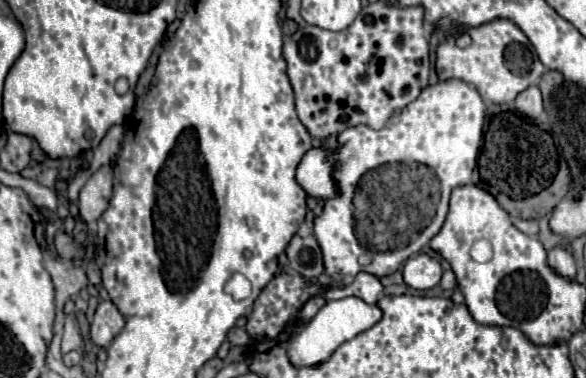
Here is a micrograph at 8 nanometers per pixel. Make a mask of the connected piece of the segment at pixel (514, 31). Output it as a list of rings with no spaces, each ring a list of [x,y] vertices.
[[[495,18],[487,24],[465,28],[465,30],[473,40],[467,48],[457,48],[451,34],[439,42],[437,64],[435,64],[439,80],[451,80],[451,78],[463,80],[469,86],[473,86],[483,96],[483,100],[495,104],[509,104],[527,86],[537,84],[543,72],[547,70],[537,58],[537,52],[531,46],[529,38],[513,20]]]

